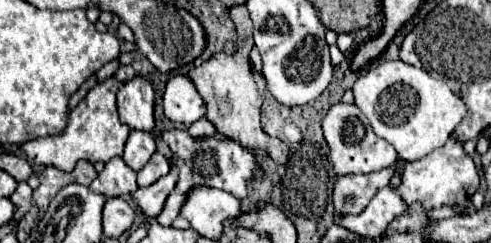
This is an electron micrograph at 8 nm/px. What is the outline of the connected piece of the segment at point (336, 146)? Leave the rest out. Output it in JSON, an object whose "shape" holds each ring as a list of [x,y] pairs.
{"shape":[[[344,102],[334,104],[322,120],[322,130],[330,148],[330,162],[338,176],[378,172],[390,168],[398,158],[394,146],[372,132],[368,118],[364,118],[364,114],[354,104],[344,104]]]}

